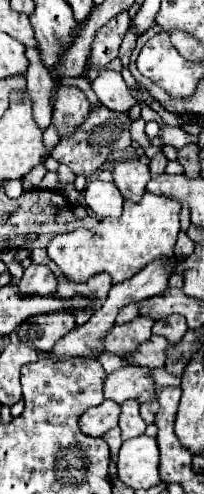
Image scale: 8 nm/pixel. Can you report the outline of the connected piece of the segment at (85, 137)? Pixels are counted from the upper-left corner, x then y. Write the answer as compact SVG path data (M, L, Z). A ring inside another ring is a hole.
M91 106L89 116L83 120L83 124L75 130L75 134L59 140L51 156L61 164L67 164L75 174L83 174L89 178L105 164L105 160L113 150L125 150L131 146L133 140L129 130L131 130L131 118L127 112L115 112L105 106Z

